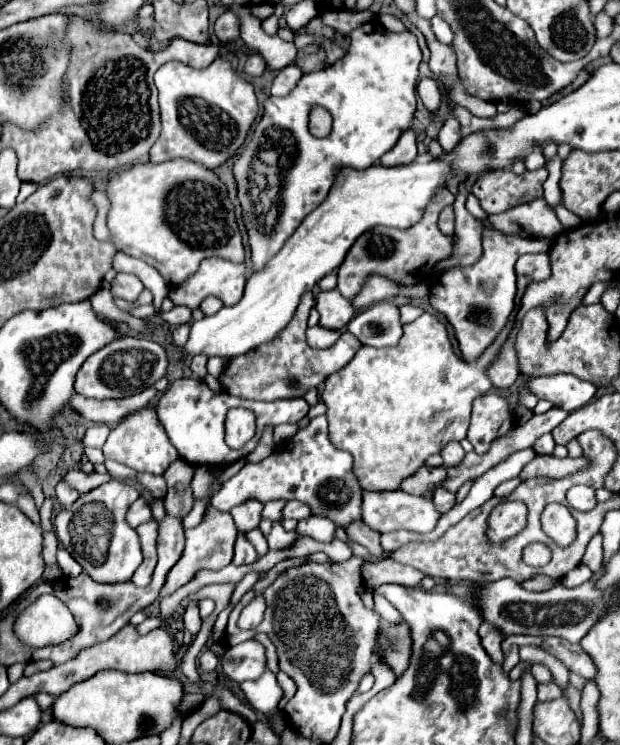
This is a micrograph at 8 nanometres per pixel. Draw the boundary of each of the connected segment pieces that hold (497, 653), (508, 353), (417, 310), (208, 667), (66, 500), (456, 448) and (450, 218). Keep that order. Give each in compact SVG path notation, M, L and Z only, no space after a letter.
M482 622L482 626L480 626L480 638L482 638L484 650L488 652L488 656L492 660L496 660L496 662L502 662L504 660L504 654L500 650L500 644L504 640L504 634L496 626L492 626L488 622Z
M514 338L506 340L500 352L500 360L496 360L492 368L488 368L488 376L492 376L492 384L496 388L510 388L516 384L516 380L520 378L520 370L518 370L518 356L514 350Z
M404 304L400 306L400 318L402 318L402 324L408 324L412 320L416 320L424 310L420 306L412 306L412 304Z
M202 650L200 656L198 656L198 666L200 666L200 670L204 670L204 672L212 672L212 670L218 666L216 654L210 652L210 650Z
M64 478L56 484L56 498L58 498L58 504L62 508L70 508L78 500L78 496L80 494L74 488L70 488L70 484Z
M450 442L444 450L442 450L442 458L444 458L444 466L448 468L450 464L458 464L464 458L464 450L460 446L460 442Z
M452 206L444 208L440 212L440 220L438 220L438 226L444 234L454 234L454 212L452 212Z

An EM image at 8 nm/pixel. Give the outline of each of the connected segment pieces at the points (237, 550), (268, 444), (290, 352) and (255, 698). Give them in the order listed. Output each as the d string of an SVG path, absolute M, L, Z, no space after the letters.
M238 534L236 546L234 546L234 560L232 564L240 566L240 564L254 564L258 560L258 552L254 550L252 544L248 544L248 540L244 540L244 534Z
M268 428L268 432L264 432L264 436L260 438L260 444L256 446L256 450L246 456L246 462L260 462L272 452L274 452L274 440L272 440L272 428Z
M313 293L304 294L304 300L300 300L298 304L296 316L288 324L288 328L280 332L280 340L274 340L272 344L262 344L260 348L248 354L228 358L218 378L220 388L232 396L240 396L248 400L264 400L264 402L280 400L280 398L302 398L308 390L318 388L326 380L326 376L344 368L354 358L354 354L362 344L360 340L356 340L356 336L352 336L350 332L344 332L332 348L320 350L320 348L308 346L308 342L304 340L304 334L308 328L308 317L313 306Z
M270 670L264 672L264 676L260 676L260 680L242 682L238 686L244 692L246 700L250 702L250 706L264 712L266 716L272 716L278 710L278 702L284 696L282 688L276 682L276 676Z

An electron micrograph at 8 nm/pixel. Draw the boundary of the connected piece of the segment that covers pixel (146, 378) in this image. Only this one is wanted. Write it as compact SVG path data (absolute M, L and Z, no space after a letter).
M120 336L118 340L112 340L112 344L100 348L82 364L76 376L76 392L96 400L126 398L158 382L166 374L166 368L168 368L168 356L158 342L150 338Z

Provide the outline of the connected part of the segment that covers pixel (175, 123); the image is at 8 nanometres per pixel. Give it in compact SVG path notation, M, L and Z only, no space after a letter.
M218 56L202 70L182 62L166 62L154 74L154 82L160 96L162 134L150 150L152 164L188 158L214 170L240 150L260 108L254 86L240 76L228 60Z

